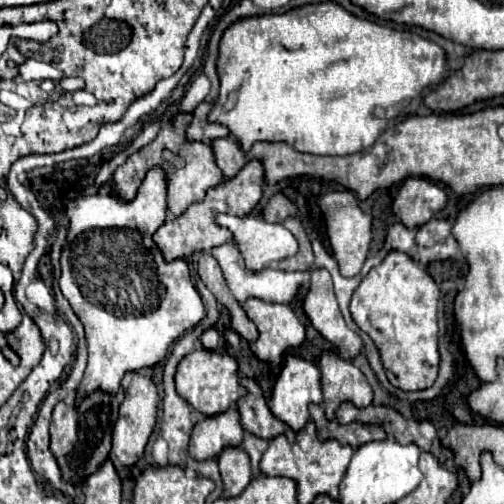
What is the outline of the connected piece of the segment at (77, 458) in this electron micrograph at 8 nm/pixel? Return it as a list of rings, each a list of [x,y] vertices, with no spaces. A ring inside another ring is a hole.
[[[123,390],[117,394],[93,392],[79,406],[67,406],[59,402],[53,410],[49,436],[51,436],[51,452],[59,464],[61,476],[71,486],[81,486],[87,476],[97,472],[101,464],[107,460],[111,452],[111,432],[119,414],[119,406],[123,400]]]

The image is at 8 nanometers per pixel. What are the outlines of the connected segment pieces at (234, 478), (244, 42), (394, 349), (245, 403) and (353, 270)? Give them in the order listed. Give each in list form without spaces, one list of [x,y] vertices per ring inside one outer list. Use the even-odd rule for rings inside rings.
[[[225,448],[219,454],[219,472],[223,478],[223,498],[237,496],[251,480],[251,466],[249,456],[243,448]]]
[[[335,2],[307,4],[285,14],[249,16],[233,22],[221,36],[217,54],[221,88],[209,112],[209,122],[227,126],[243,152],[249,152],[255,142],[287,142],[291,148],[307,154],[347,156],[373,146],[385,124],[403,112],[427,86],[437,84],[445,70],[445,52],[435,42],[355,18]],[[231,92],[237,94],[237,100],[227,108]],[[375,106],[385,110],[385,118],[371,114]]]
[[[389,252],[357,286],[351,300],[355,324],[375,342],[389,382],[405,392],[425,390],[435,382],[437,352],[437,300],[439,288],[407,254]]]
[[[245,378],[243,386],[247,388],[247,394],[237,400],[237,410],[241,414],[241,426],[247,432],[251,432],[263,440],[271,440],[280,434],[285,435],[285,431],[289,427],[271,414],[259,384],[255,380]]]
[[[342,189],[337,192],[327,192],[319,198],[319,208],[325,216],[325,226],[327,226],[327,236],[329,244],[333,250],[333,256],[339,264],[339,272],[345,278],[351,278],[361,272],[365,258],[369,254],[369,244],[371,244],[371,216],[363,214],[361,208],[357,206],[357,198],[351,190]]]

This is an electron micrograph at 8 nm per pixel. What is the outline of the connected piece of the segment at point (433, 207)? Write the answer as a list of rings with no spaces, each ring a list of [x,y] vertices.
[[[407,178],[399,190],[399,196],[393,204],[393,212],[399,214],[401,222],[415,230],[417,226],[429,222],[437,210],[443,210],[447,204],[447,194],[441,186],[431,180]]]

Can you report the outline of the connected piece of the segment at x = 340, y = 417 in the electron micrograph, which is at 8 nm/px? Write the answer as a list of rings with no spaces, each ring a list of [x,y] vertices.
[[[345,402],[335,412],[335,420],[339,424],[349,424],[349,422],[377,424],[387,432],[387,436],[393,436],[401,444],[417,444],[421,450],[431,452],[437,460],[441,460],[441,464],[445,464],[451,456],[441,446],[441,442],[437,438],[437,430],[431,422],[427,422],[427,420],[407,420],[391,408],[383,408],[383,406],[381,408],[377,408],[377,406],[355,408],[353,404]]]

